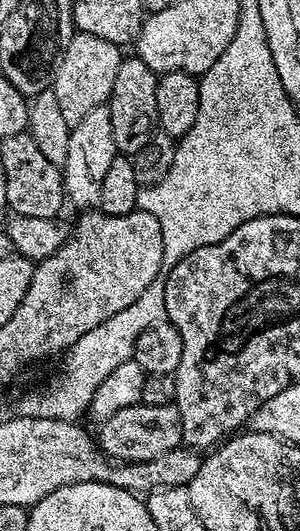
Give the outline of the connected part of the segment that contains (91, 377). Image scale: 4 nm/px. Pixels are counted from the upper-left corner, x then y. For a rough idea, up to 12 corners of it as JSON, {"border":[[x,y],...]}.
{"border":[[164,275],[62,356],[56,380],[18,409],[83,420],[98,385],[165,322]]}

